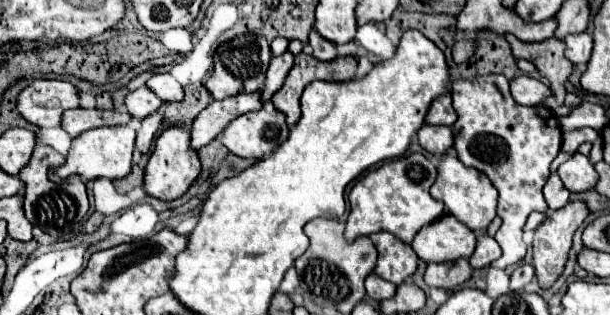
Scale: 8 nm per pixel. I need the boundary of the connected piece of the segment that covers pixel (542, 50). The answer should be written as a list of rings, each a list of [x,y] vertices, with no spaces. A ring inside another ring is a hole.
[[[505,33],[505,39],[509,41],[513,55],[517,59],[529,59],[535,63],[539,73],[551,81],[551,91],[557,103],[563,103],[565,81],[573,71],[571,61],[567,61],[565,57],[565,43],[557,37],[551,37],[541,43],[525,43],[517,41],[517,37],[511,33]]]

